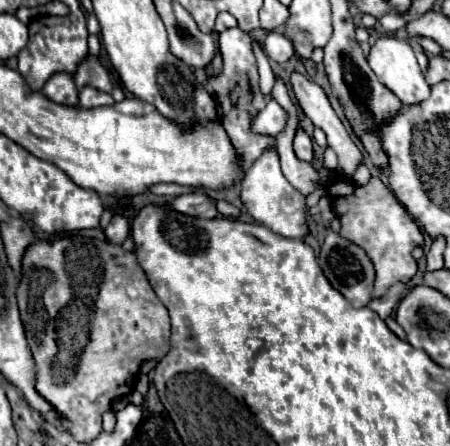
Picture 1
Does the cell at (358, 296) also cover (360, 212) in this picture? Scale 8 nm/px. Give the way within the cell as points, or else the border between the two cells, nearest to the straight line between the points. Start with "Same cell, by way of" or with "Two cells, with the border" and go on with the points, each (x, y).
Two cells, with the border (339, 233), (341, 236), (344, 236), (344, 239), (348, 239), (348, 241), (363, 247), (368, 257), (372, 260), (375, 267), (373, 298)

